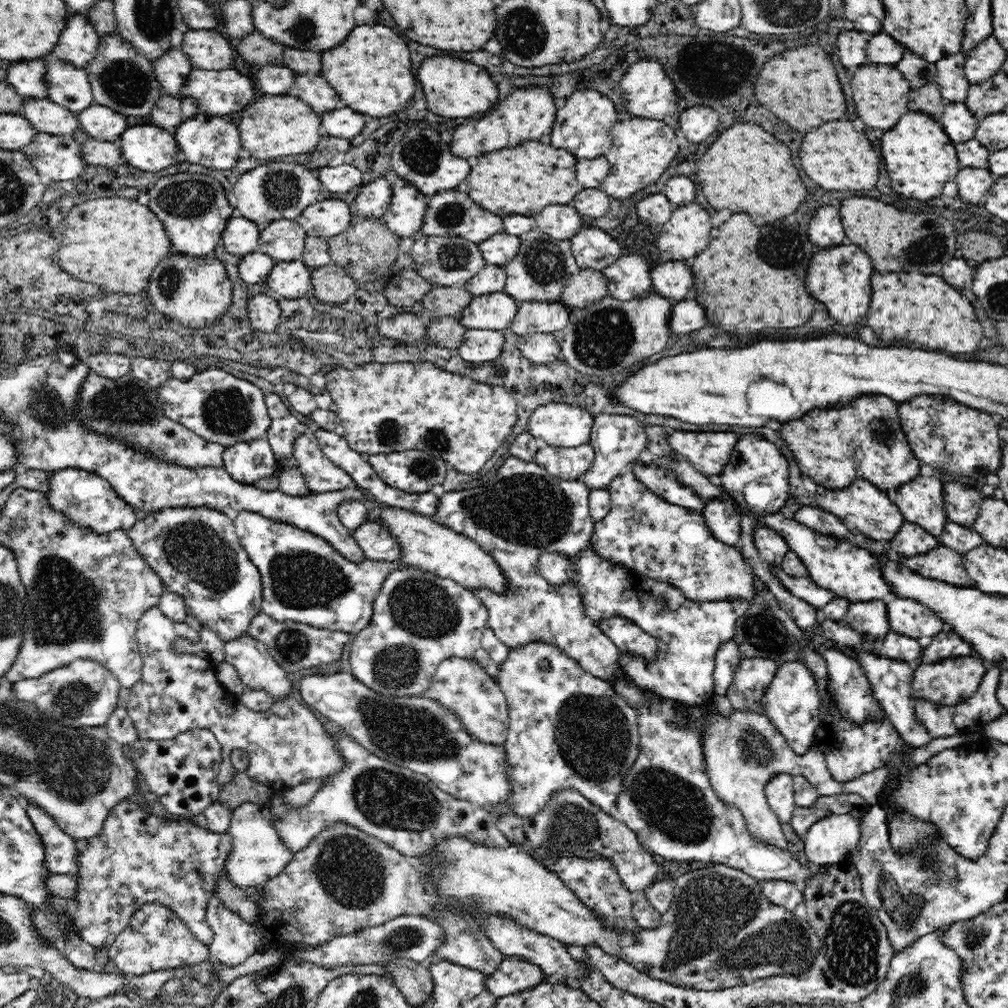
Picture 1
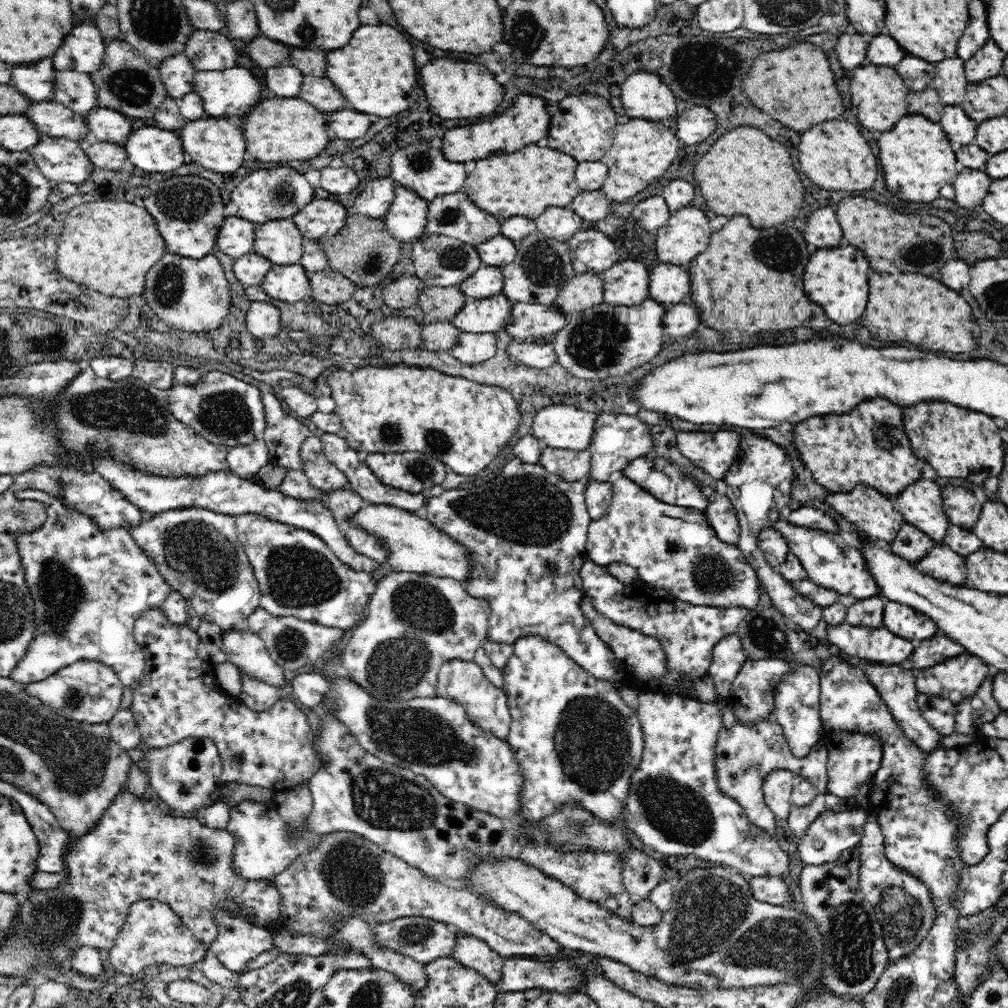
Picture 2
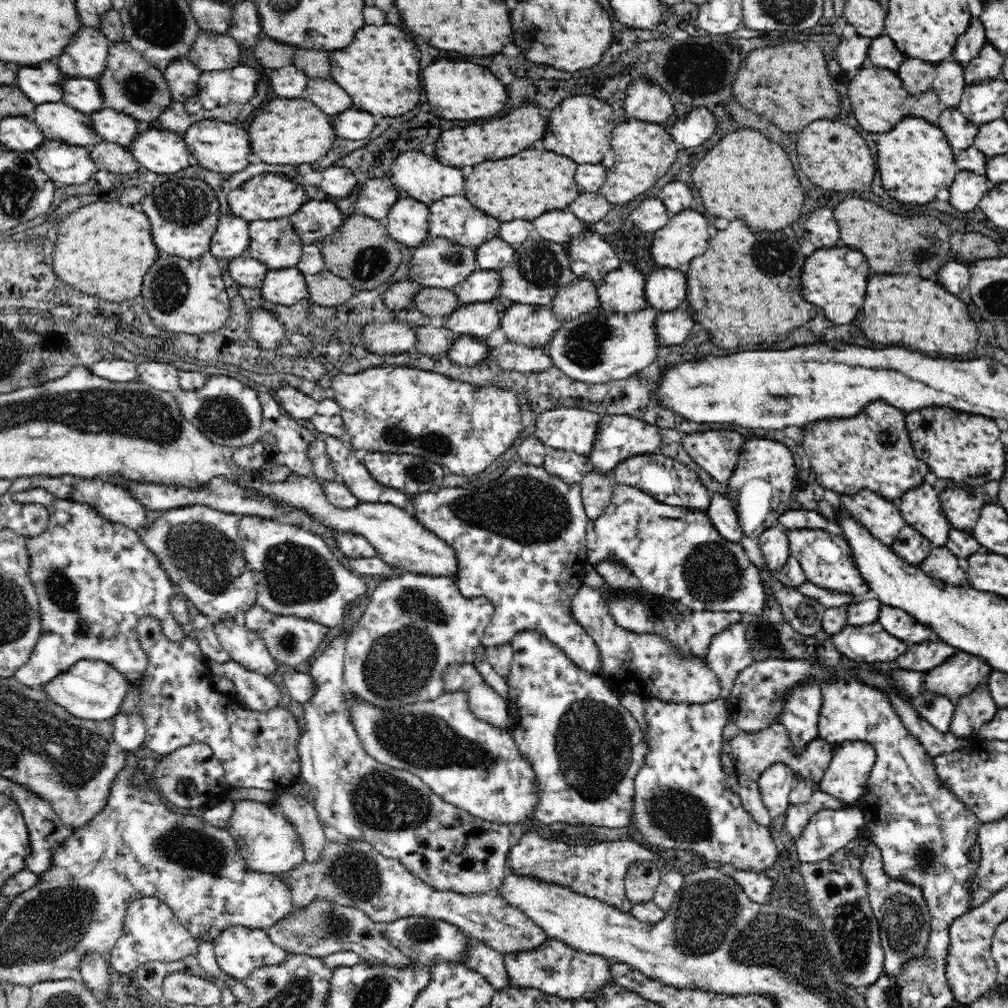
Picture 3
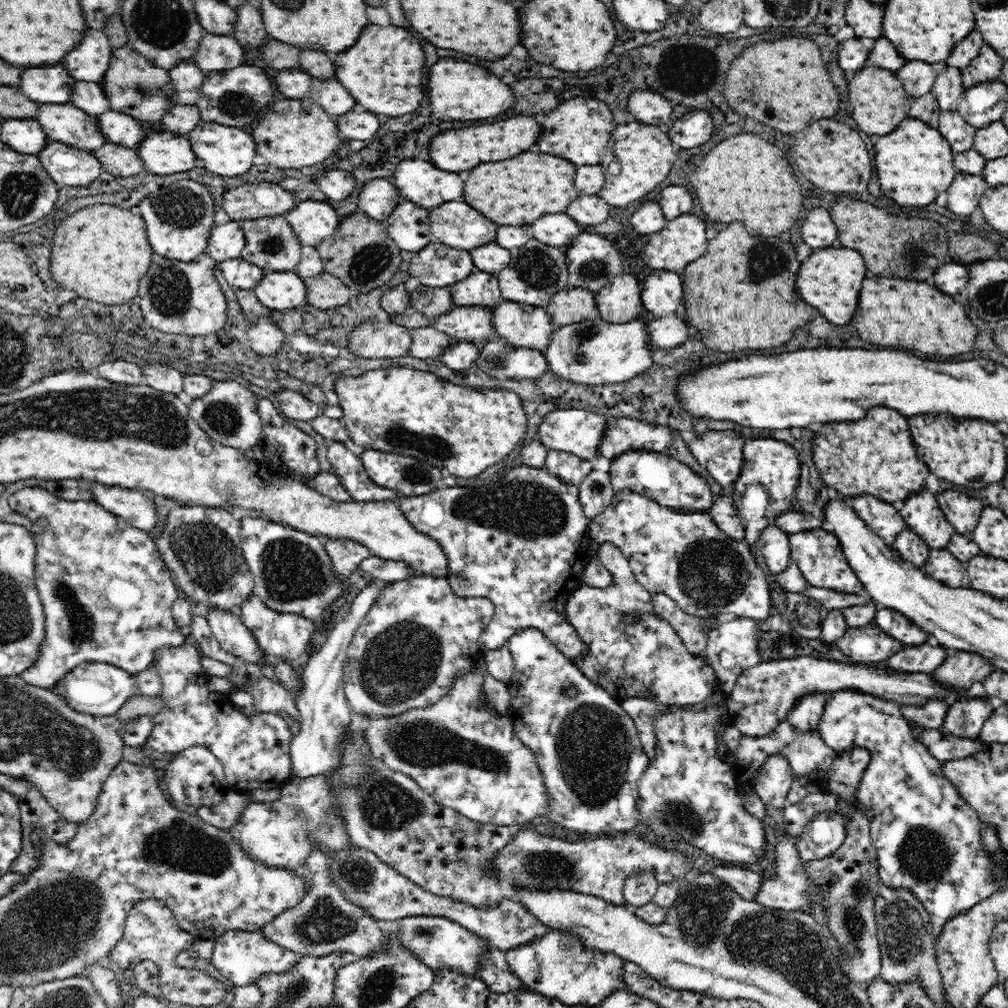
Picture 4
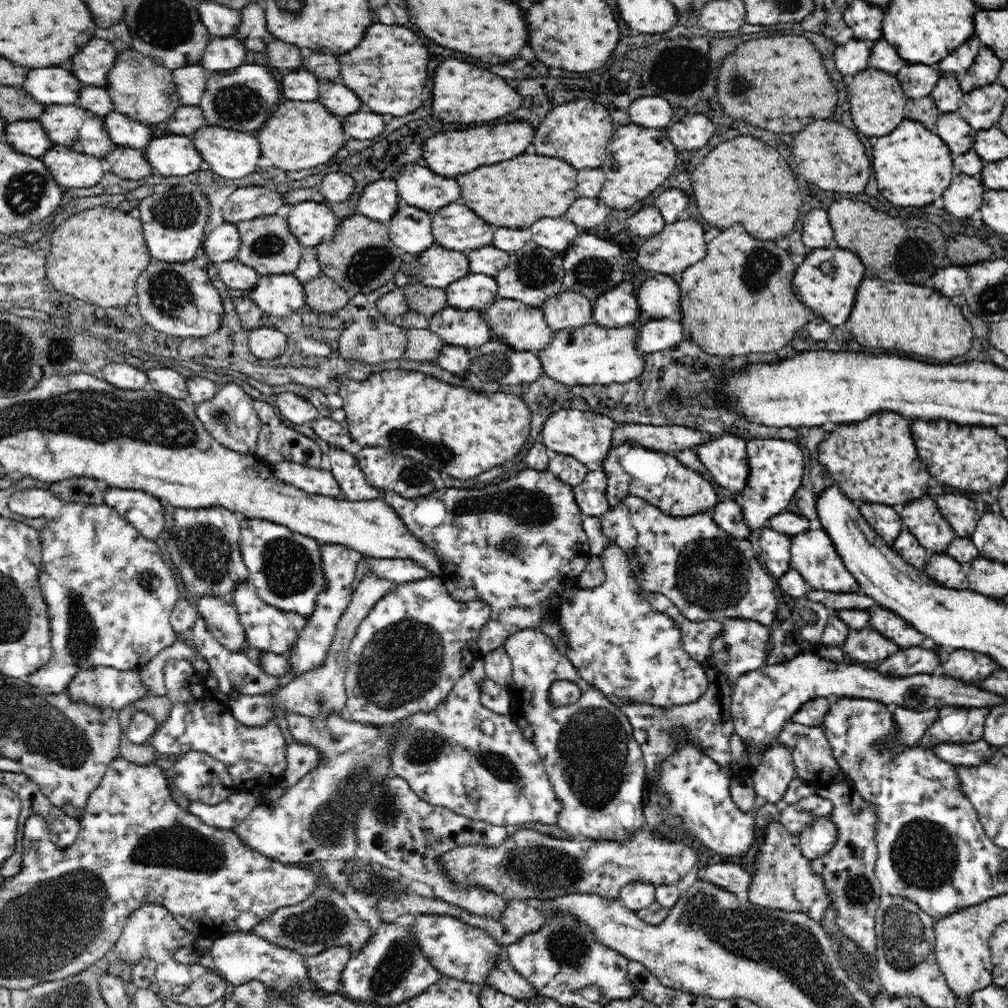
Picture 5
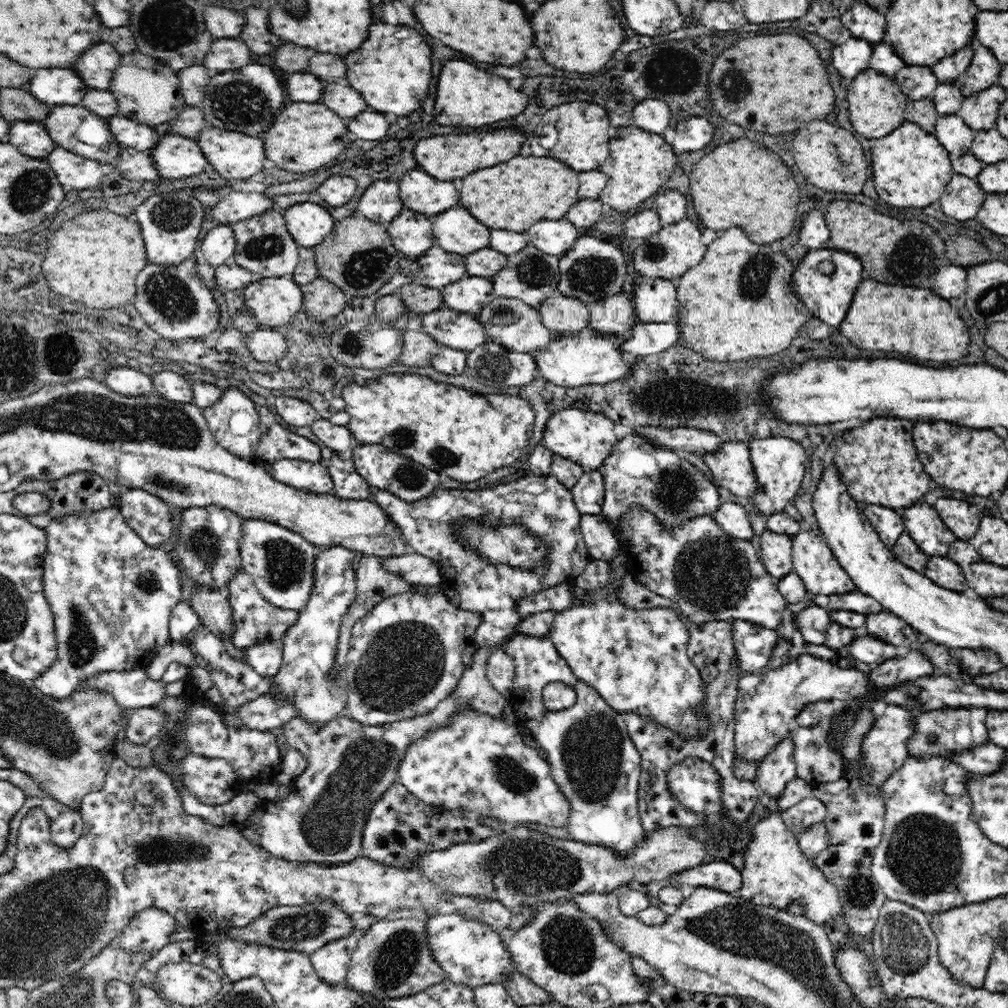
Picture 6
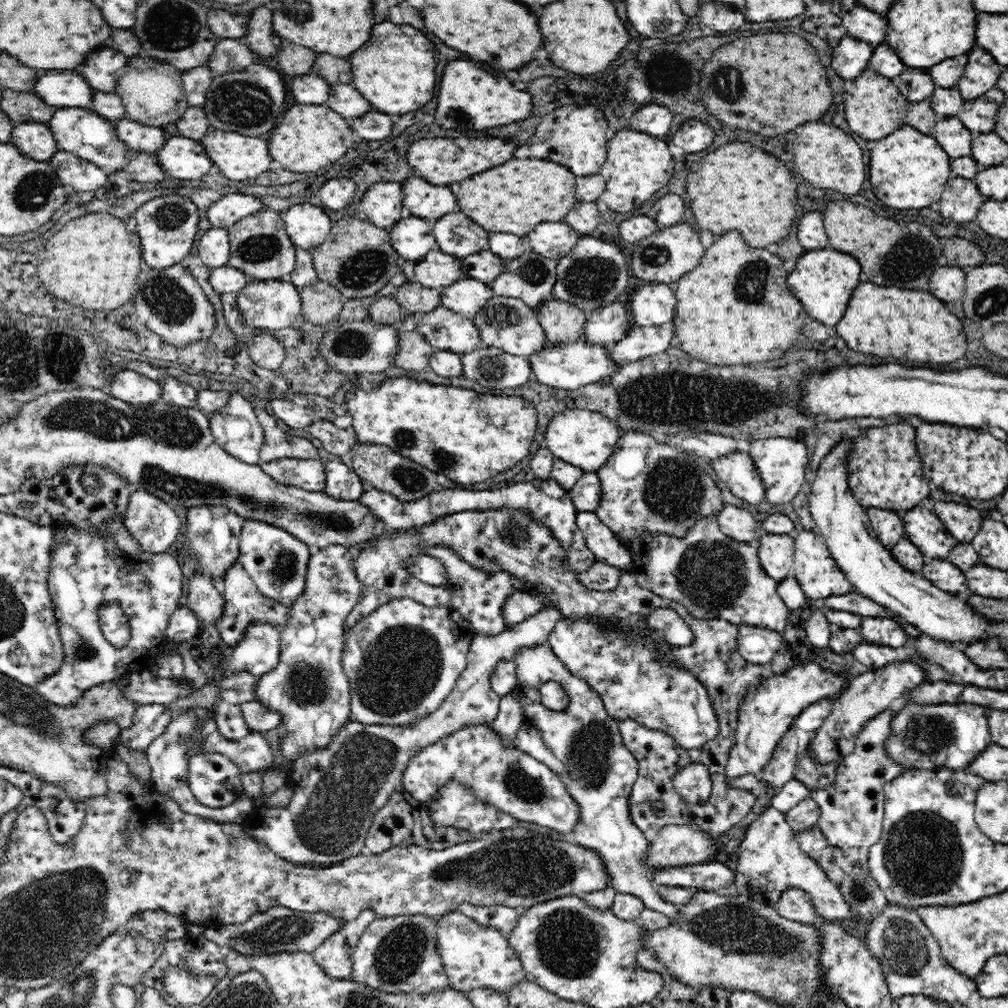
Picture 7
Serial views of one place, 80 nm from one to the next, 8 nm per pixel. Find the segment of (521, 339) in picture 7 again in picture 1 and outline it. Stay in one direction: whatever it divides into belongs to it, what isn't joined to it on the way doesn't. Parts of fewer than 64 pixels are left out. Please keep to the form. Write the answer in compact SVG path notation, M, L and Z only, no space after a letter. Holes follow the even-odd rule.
M521 302L509 327L515 335L562 332L569 322L569 307L562 302Z

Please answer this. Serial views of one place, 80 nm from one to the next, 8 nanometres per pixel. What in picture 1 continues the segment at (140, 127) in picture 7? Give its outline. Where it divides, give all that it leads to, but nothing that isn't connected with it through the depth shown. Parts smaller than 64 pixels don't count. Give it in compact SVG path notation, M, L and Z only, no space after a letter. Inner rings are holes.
M96 103L76 115L83 132L99 141L117 142L129 127L123 114Z

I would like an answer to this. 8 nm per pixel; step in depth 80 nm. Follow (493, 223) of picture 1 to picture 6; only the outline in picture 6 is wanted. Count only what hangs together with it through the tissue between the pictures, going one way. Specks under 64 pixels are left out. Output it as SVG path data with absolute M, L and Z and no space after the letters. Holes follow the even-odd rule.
M460 204L433 218L435 244L442 250L462 256L489 247L490 232Z

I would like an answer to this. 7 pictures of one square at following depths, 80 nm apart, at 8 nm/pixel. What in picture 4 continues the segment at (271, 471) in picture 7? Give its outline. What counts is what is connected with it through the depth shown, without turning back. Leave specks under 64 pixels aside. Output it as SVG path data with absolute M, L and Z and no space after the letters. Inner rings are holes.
M318 445L316 458L320 461L320 472L316 474L300 474L286 467L283 470L283 476L291 478L295 482L304 483L305 486L312 487L313 490L336 502L352 502L351 495L343 488L343 484L340 483L337 476L334 473L328 473L331 464L327 458L327 448Z

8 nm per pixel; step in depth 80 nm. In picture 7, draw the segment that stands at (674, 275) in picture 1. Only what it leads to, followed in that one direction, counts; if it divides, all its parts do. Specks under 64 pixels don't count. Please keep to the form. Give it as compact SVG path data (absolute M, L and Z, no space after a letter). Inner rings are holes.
M644 282L627 294L631 306L629 316L635 326L662 326L675 317L676 297L673 287L659 282Z

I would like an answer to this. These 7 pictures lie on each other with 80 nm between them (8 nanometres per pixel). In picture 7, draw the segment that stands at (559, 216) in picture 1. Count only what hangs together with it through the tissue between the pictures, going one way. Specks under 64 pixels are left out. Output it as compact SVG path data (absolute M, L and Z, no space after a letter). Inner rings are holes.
M540 222L527 234L530 250L544 259L564 258L581 237L567 223Z

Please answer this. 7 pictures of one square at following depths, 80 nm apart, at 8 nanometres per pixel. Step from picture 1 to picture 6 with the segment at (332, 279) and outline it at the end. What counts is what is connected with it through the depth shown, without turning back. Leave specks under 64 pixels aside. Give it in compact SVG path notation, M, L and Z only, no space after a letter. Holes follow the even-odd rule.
M318 278L301 286L303 309L316 317L335 317L345 307L348 296L326 279Z

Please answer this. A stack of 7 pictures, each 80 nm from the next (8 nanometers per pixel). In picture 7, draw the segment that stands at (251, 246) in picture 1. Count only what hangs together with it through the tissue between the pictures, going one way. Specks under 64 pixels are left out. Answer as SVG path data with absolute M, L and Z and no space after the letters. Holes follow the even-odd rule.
M211 227L198 242L198 261L211 269L220 268L227 264L230 249L231 243L228 242L227 229Z

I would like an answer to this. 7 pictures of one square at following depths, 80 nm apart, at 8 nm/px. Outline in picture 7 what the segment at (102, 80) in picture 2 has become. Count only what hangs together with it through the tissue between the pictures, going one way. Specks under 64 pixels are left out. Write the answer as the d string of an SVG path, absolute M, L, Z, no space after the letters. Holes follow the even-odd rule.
M145 54L130 58L128 66L123 68L120 78L117 79L115 88L124 103L126 118L153 127L163 127L180 120L189 107L182 88L181 74L182 72L171 65Z

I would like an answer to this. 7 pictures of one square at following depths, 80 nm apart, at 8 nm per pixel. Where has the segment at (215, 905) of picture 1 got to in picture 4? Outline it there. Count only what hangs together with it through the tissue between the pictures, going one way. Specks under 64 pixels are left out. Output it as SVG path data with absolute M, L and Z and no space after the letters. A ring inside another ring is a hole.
M228 931L214 941L213 950L211 964L221 974L223 980L236 987L253 984L256 978L266 973L293 971L300 957L268 940L260 931Z

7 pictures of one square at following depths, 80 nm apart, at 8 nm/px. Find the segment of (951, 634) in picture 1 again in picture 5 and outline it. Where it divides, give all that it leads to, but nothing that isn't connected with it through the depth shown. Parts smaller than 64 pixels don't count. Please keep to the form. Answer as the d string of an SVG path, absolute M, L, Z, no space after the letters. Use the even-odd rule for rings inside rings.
M913 646L885 658L876 670L881 675L904 678L915 674L932 674L939 664L940 657L935 651Z

